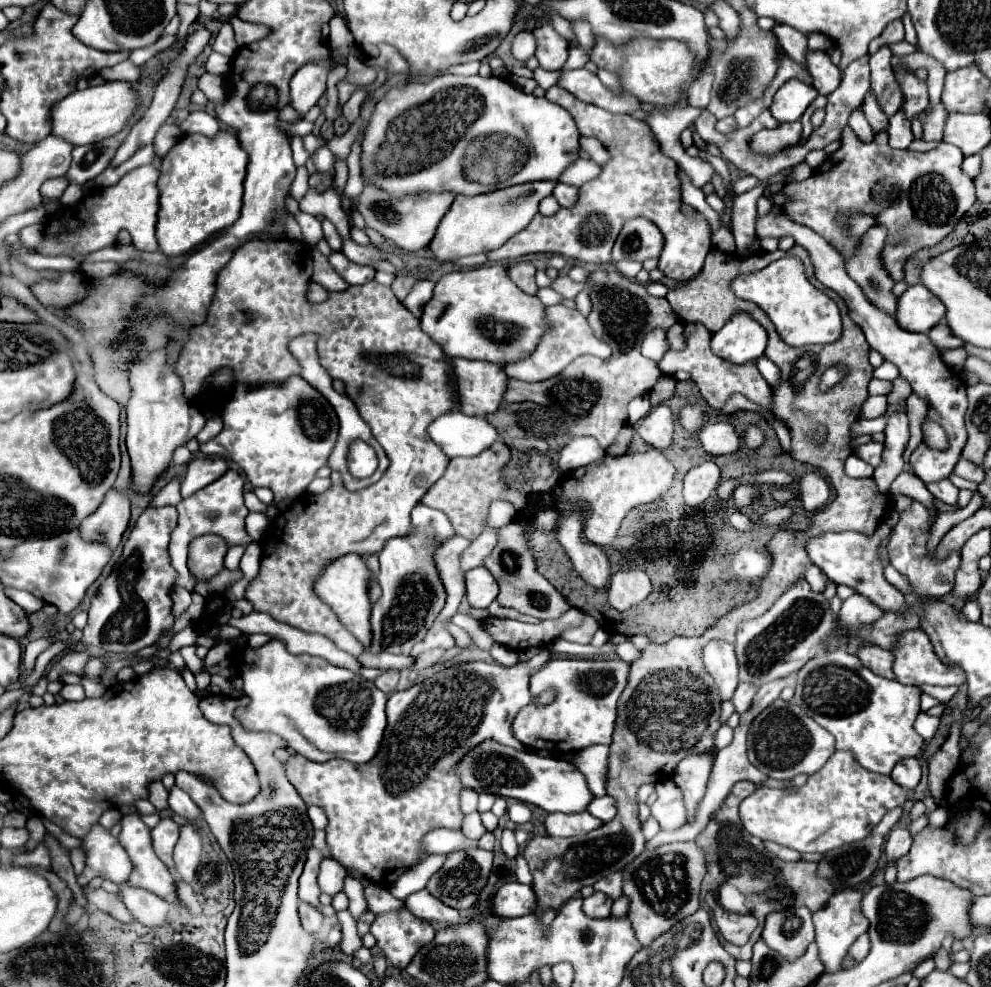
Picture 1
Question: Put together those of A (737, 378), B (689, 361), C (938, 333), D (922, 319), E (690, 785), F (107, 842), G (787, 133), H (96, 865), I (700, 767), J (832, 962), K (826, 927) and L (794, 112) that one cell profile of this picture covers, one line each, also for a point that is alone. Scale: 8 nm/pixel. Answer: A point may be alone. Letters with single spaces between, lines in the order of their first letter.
A B
C
D
E I
F H
G
J K
L

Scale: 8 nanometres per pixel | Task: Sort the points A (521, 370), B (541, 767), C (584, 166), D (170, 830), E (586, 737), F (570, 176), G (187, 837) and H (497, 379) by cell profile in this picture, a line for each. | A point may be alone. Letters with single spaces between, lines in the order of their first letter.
A
B
C F
D
E
G
H

